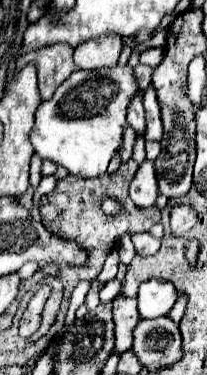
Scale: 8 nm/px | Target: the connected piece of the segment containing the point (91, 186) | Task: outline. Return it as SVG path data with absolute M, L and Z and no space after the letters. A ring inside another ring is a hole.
M129 160L125 164L121 164L121 168L115 172L115 174L103 174L99 178L75 178L75 176L67 176L65 180L59 180L55 190L51 194L47 194L47 204L41 204L39 210L41 210L41 216L43 216L43 224L47 222L61 222L61 224L49 224L47 230L55 232L55 234L61 234L63 238L73 238L81 248L85 248L89 252L89 260L85 266L77 268L77 266L61 266L59 268L59 278L63 282L63 288L65 288L65 298L63 298L63 304L61 304L61 310L57 314L57 320L55 324L51 326L51 340L57 338L61 332L63 332L63 320L65 320L65 314L67 314L67 308L69 308L69 296L73 292L73 288L77 286L77 282L81 280L95 280L97 274L101 272L103 268L103 262L109 254L109 250L115 246L115 242L119 240L121 234L125 232L149 232L149 228L153 224L157 224L161 220L161 212L157 208L137 208L127 190L129 190L129 184L131 184L131 178L135 176L135 170L139 166ZM119 188L119 204L123 206L123 212L117 214L117 216L107 216L103 214L101 210L101 200L105 196L113 196L113 190Z

